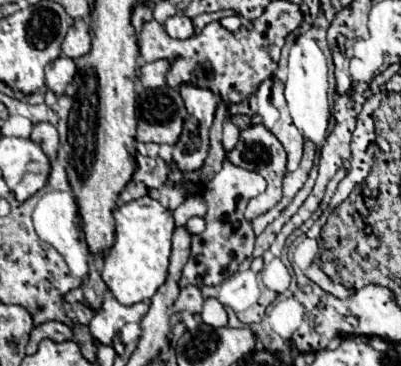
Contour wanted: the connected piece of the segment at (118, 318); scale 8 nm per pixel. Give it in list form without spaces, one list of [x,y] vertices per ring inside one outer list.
[[[111,295],[105,297],[101,311],[97,311],[89,323],[93,341],[97,341],[101,345],[113,345],[113,339],[121,331],[121,327],[129,321],[141,321],[145,313],[147,313],[145,303],[135,303],[135,305],[127,307],[127,305],[121,305]]]

